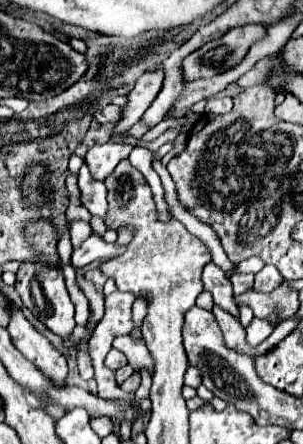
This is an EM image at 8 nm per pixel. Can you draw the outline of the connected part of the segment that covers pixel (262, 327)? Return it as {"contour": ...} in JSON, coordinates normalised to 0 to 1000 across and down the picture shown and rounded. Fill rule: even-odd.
{"contour":[[[838,718],[838,723],[818,732],[818,741],[812,741],[812,750],[818,750],[818,773],[825,773],[825,777],[858,777],[898,745],[904,745],[904,732],[884,732],[878,718]]]}

